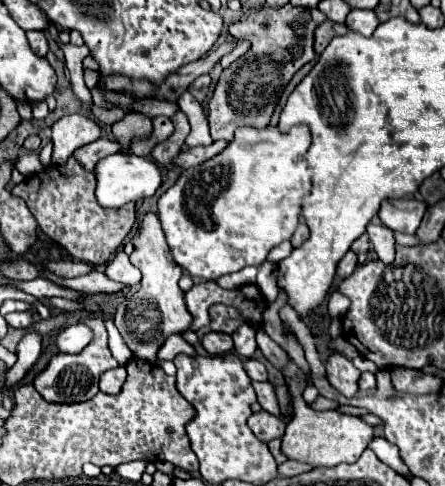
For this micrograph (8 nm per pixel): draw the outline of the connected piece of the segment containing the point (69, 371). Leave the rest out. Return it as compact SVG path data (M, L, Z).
M99 317L87 321L87 325L93 329L95 337L93 341L77 355L69 355L69 353L61 353L61 355L55 355L51 359L51 363L47 365L45 371L41 371L33 385L35 389L39 391L39 395L43 399L49 399L49 403L79 403L79 401L87 401L91 397L97 395L99 387L99 375L109 371L109 369L115 369L119 367L119 363L115 361L115 357L111 355L109 351L109 345L107 345L107 329L103 325L103 321Z

